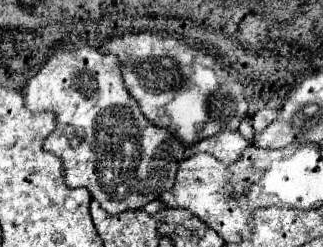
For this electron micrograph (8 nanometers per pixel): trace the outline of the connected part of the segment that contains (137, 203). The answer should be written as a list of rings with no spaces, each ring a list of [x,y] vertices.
[[[82,46],[80,50],[72,50],[72,52],[56,52],[54,56],[50,56],[48,62],[40,68],[40,72],[34,78],[30,78],[30,82],[24,86],[22,94],[24,94],[26,108],[32,108],[32,110],[52,108],[56,116],[56,128],[44,140],[42,146],[46,152],[52,152],[62,160],[66,184],[72,188],[90,190],[92,198],[110,214],[144,208],[148,202],[156,200],[162,192],[170,190],[174,186],[178,160],[190,158],[200,152],[208,152],[220,162],[232,164],[240,158],[240,152],[248,146],[248,142],[238,132],[232,132],[232,130],[222,130],[196,144],[184,146],[170,132],[152,126],[140,112],[136,100],[124,88],[120,70],[116,66],[116,56],[102,54],[100,50],[90,46]]]

